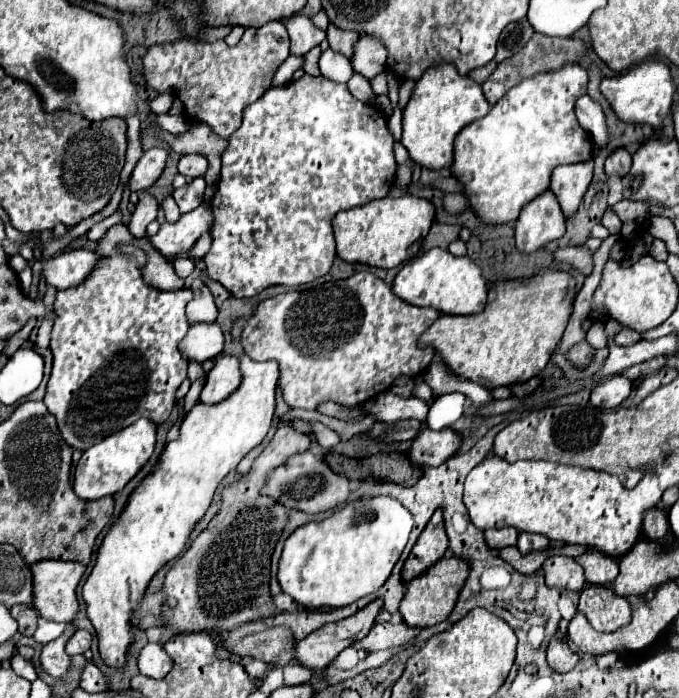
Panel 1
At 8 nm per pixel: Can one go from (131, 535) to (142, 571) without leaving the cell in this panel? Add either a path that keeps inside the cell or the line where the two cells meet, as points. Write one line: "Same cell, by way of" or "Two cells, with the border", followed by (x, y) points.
Same cell, by way of (145, 552)

